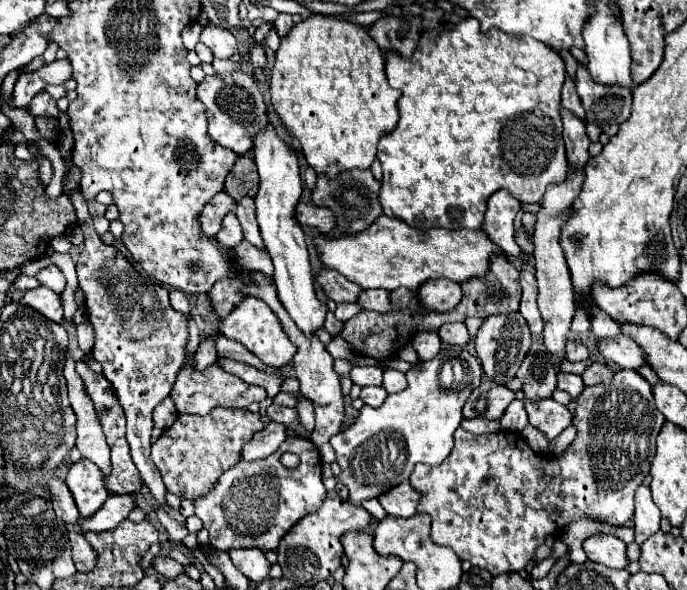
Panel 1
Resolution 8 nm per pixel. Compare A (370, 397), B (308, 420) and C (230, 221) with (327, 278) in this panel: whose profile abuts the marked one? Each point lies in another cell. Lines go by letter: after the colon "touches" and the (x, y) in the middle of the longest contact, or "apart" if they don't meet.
A: apart
B: apart
C: apart

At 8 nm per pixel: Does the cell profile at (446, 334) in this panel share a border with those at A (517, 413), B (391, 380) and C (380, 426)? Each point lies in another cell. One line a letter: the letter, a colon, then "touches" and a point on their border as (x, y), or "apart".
A: apart
B: apart
C: touches (453, 345)

